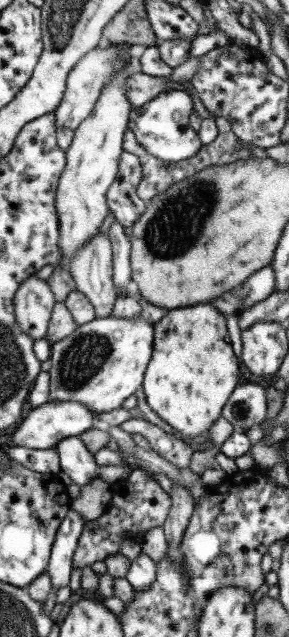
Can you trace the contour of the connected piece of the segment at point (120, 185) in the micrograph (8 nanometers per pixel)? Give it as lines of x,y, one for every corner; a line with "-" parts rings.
123,150
118,159
116,178
106,191
106,205
109,213
124,227
130,227
144,209
146,202
136,195
138,181
142,177
142,168
138,157

